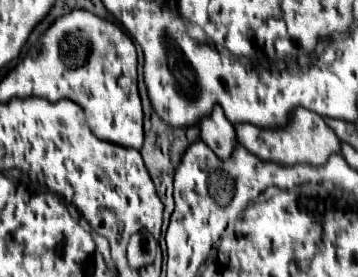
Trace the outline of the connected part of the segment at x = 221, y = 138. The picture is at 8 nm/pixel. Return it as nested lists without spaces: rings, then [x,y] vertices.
[[[214,106],[210,116],[202,118],[200,138],[206,146],[214,150],[214,154],[218,154],[218,158],[230,158],[230,154],[234,152],[234,126],[226,120],[220,106]]]

